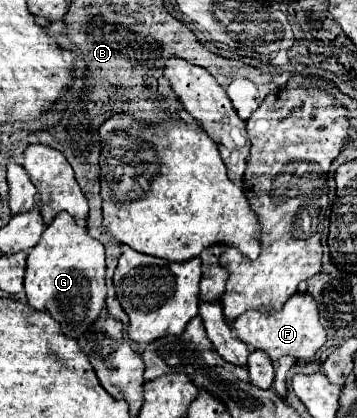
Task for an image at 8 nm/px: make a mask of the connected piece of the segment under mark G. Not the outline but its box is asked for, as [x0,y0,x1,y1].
[25,213,105,341]

